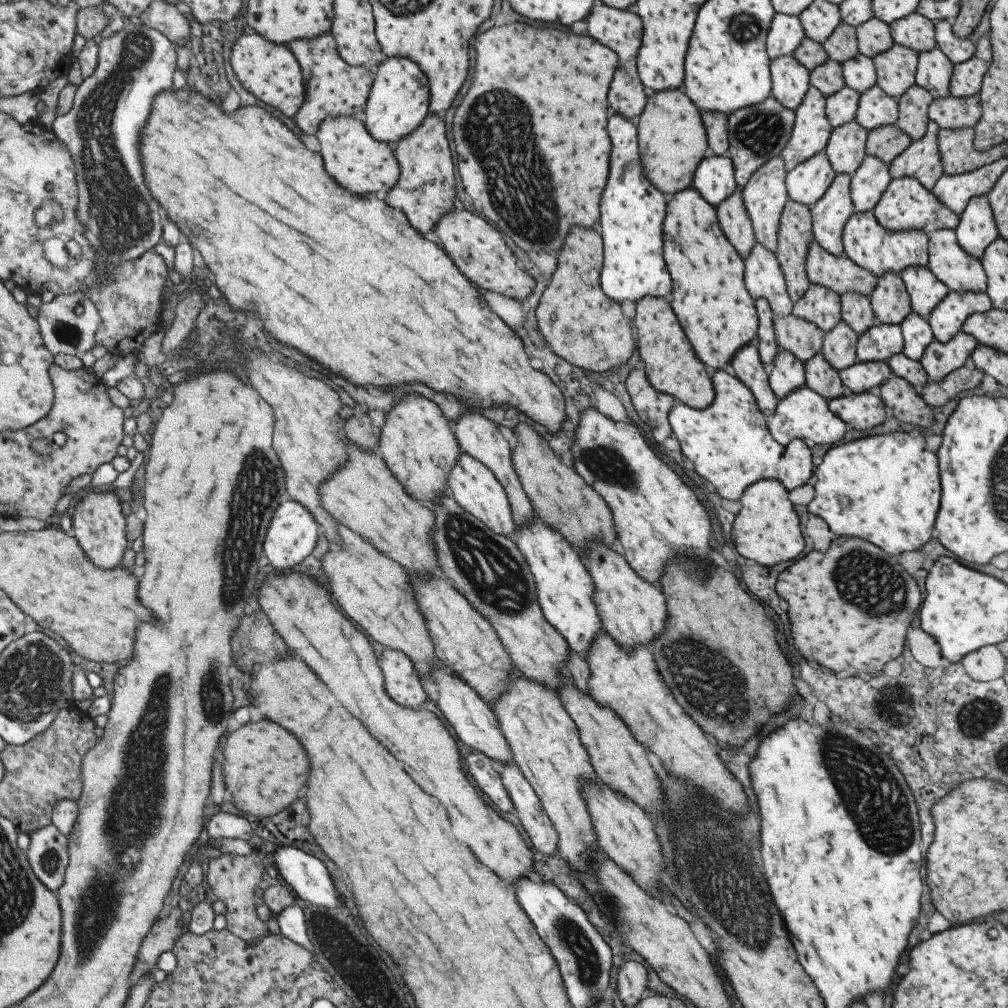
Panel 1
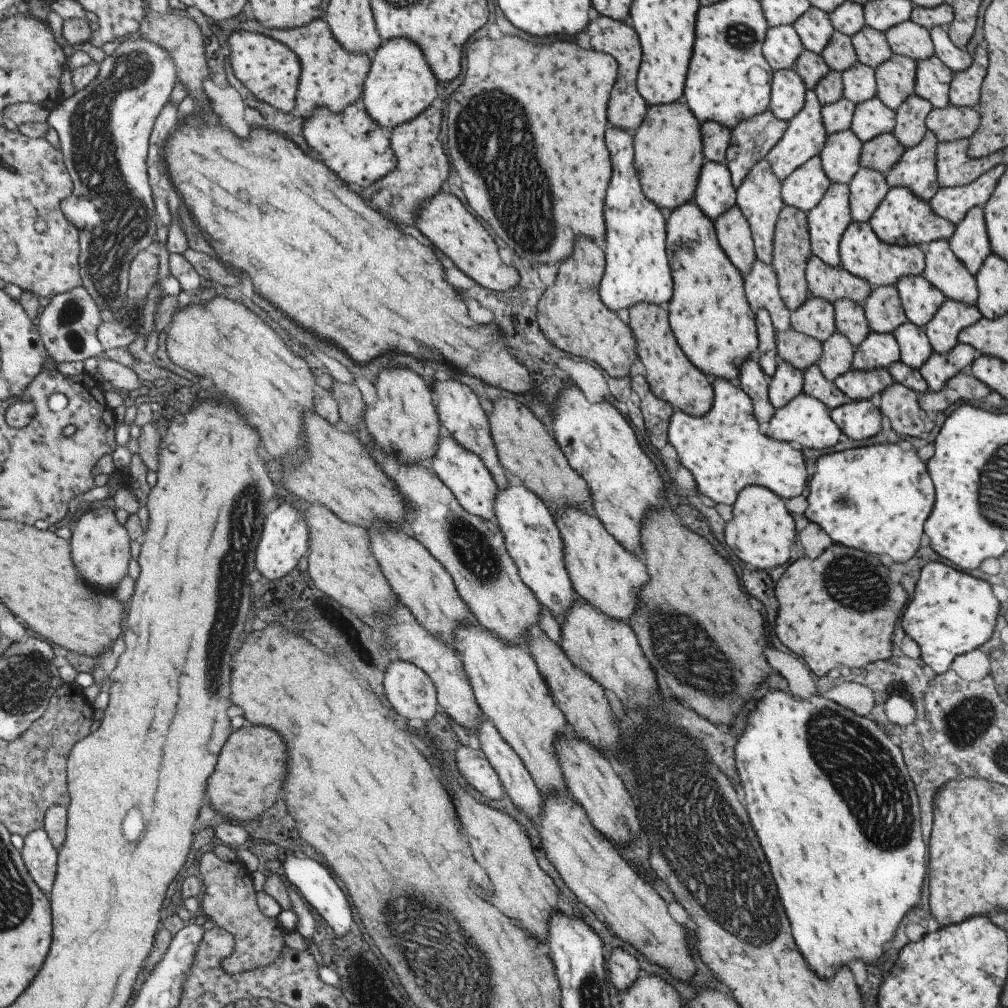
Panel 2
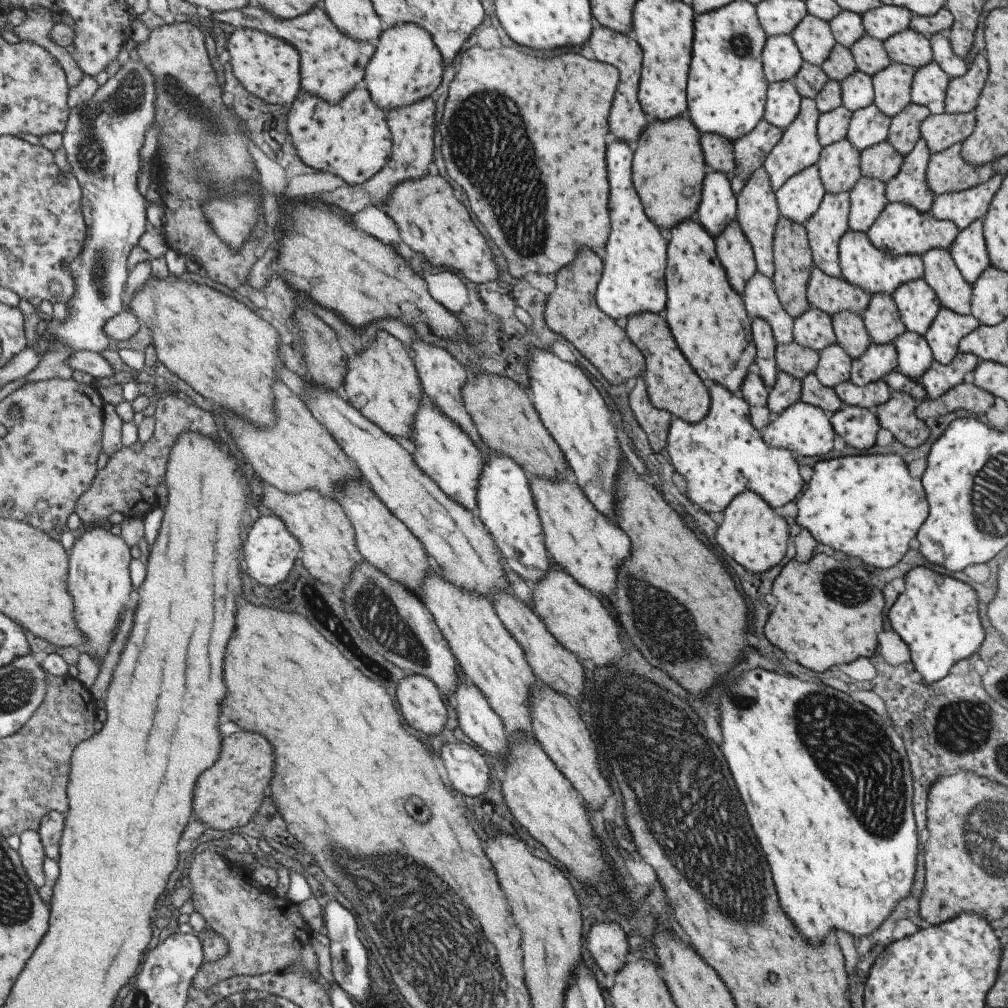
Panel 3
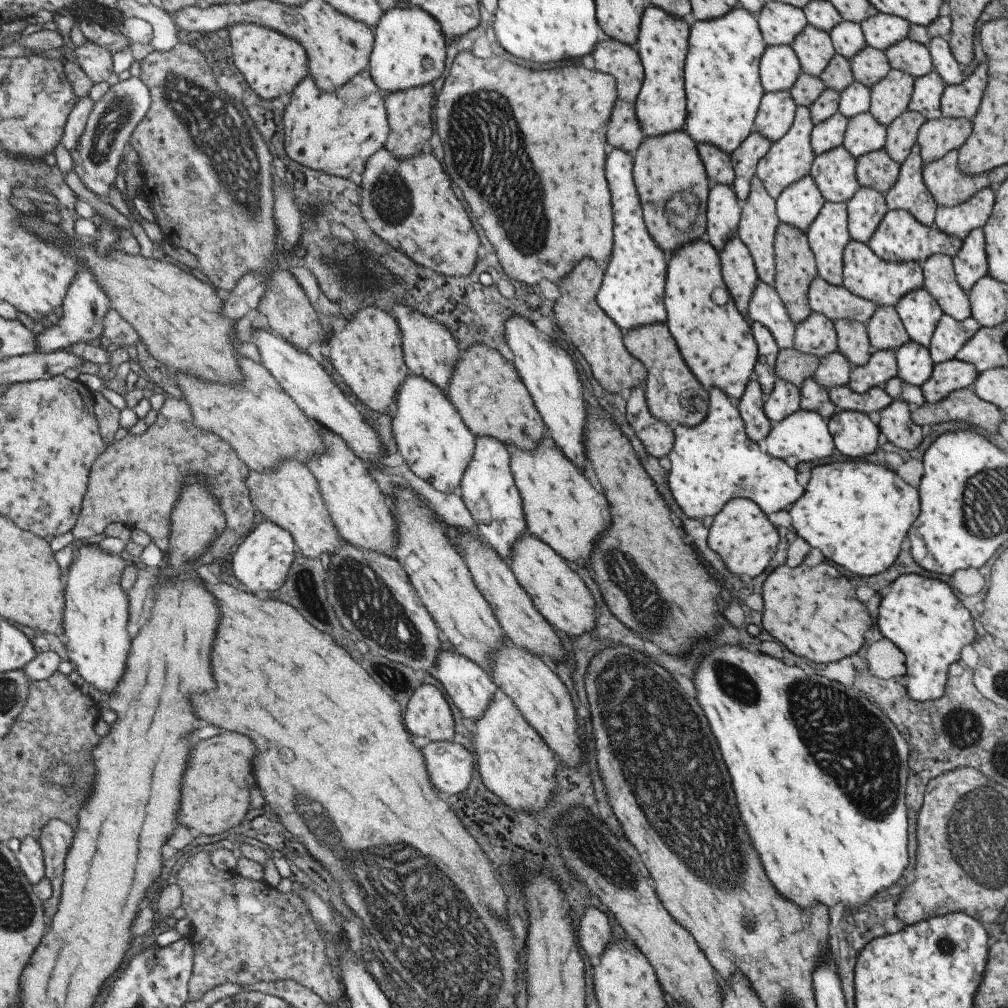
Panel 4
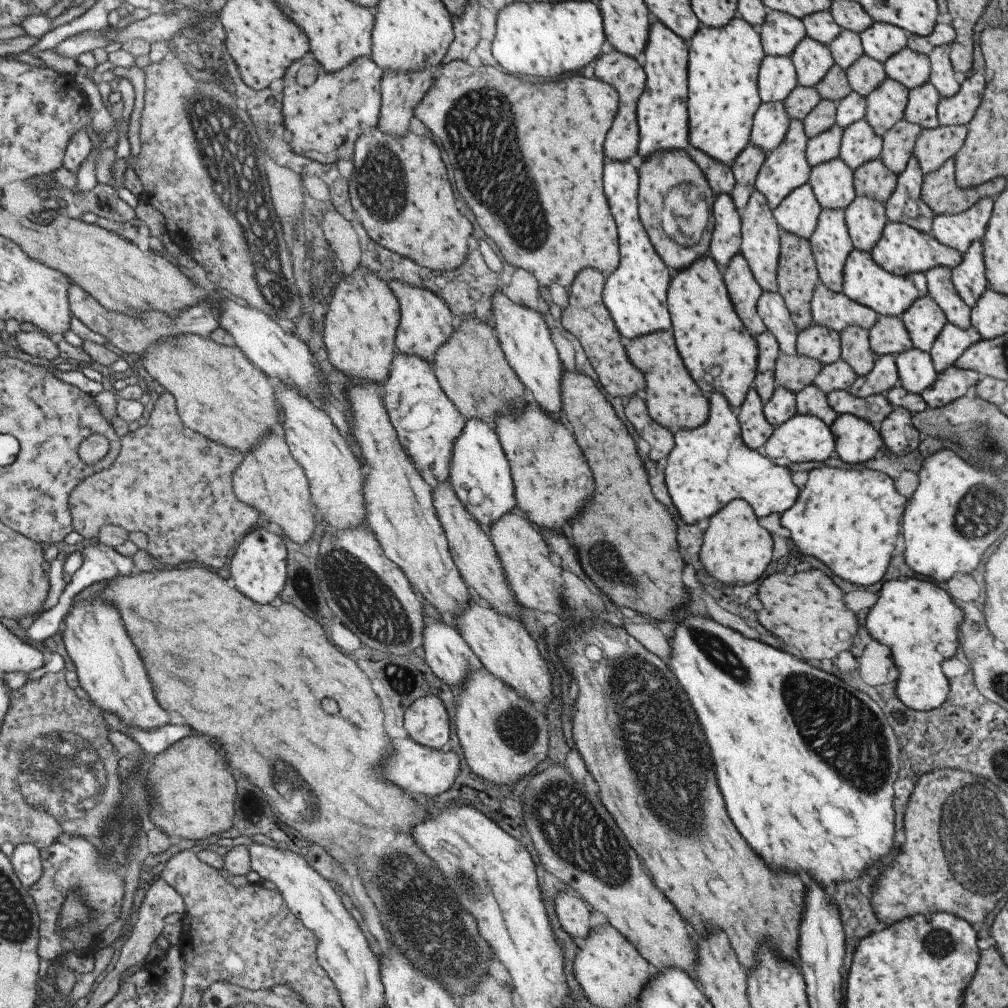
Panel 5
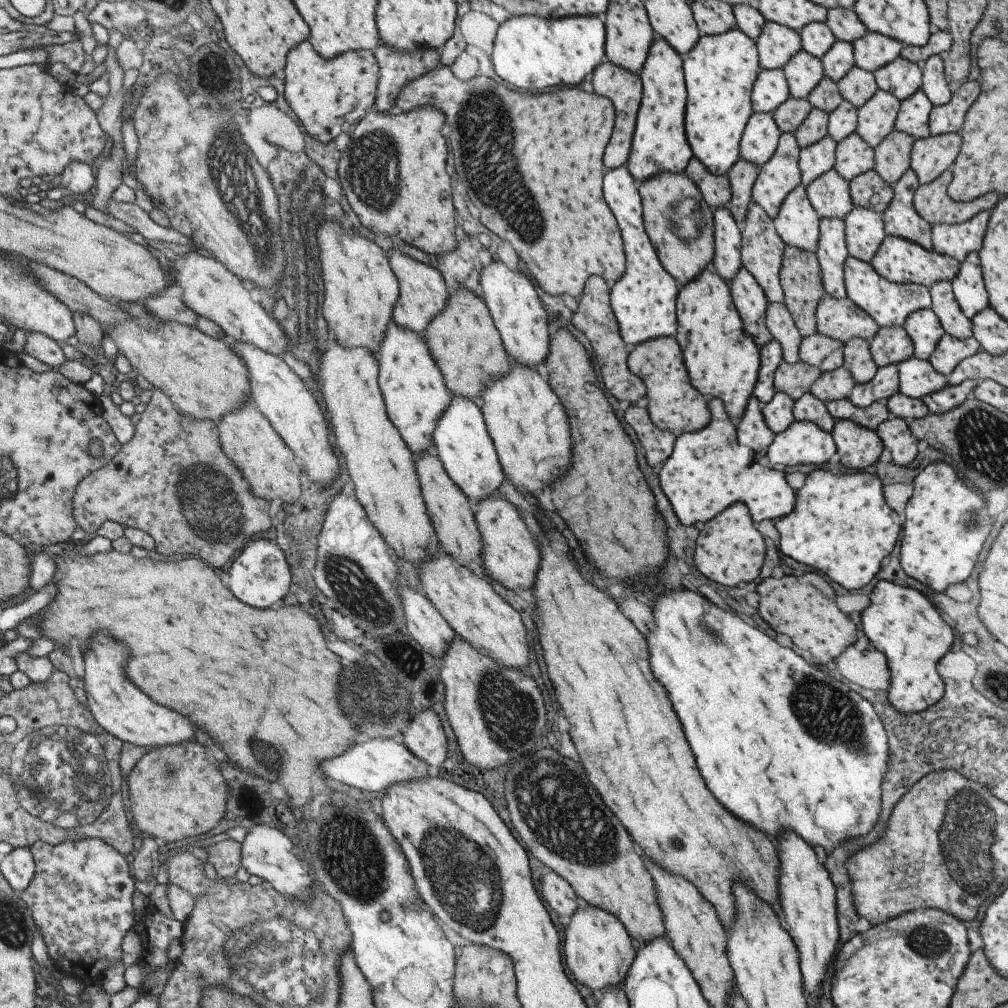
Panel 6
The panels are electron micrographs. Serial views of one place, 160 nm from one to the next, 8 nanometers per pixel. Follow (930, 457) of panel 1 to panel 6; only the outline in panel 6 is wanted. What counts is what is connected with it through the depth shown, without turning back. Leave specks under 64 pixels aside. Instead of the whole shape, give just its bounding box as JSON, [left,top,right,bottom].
[774,469,902,591]

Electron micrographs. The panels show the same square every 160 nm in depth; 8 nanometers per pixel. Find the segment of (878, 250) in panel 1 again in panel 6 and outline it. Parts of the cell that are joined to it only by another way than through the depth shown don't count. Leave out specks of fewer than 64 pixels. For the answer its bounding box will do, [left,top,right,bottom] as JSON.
[843,257,930,327]

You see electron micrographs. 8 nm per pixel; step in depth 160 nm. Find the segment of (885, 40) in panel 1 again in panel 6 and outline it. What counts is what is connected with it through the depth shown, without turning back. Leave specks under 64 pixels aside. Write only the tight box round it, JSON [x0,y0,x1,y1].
[837,65,878,109]

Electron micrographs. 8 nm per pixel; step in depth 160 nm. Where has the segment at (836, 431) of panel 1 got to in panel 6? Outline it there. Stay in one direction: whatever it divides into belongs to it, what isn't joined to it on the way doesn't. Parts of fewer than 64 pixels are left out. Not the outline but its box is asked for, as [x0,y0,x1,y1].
[766,421,836,466]

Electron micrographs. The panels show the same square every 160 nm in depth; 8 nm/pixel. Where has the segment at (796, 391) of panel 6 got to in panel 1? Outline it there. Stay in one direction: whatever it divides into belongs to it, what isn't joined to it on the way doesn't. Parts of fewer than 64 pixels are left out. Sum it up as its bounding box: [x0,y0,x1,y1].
[773,313,824,364]

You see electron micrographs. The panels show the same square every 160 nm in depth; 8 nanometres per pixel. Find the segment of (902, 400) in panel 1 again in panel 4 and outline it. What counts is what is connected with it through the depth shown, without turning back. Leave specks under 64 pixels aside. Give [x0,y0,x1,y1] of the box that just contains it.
[878,399,922,450]

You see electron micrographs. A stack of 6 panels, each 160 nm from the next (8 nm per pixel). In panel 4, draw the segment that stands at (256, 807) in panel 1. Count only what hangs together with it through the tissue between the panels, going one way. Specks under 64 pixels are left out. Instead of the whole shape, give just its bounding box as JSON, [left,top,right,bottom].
[179,732,255,836]

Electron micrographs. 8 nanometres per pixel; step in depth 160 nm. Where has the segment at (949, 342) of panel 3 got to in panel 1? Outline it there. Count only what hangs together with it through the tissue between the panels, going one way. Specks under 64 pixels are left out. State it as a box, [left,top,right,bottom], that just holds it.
[925,291,991,343]

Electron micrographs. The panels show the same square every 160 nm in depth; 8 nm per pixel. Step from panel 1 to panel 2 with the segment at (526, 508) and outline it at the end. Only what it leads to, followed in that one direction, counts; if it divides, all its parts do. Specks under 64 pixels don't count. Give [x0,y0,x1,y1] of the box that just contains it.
[431,380,510,489]

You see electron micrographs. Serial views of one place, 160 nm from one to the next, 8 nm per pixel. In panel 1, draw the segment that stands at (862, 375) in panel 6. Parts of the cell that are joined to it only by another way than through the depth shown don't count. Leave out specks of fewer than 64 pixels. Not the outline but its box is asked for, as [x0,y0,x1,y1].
[840,291,877,335]

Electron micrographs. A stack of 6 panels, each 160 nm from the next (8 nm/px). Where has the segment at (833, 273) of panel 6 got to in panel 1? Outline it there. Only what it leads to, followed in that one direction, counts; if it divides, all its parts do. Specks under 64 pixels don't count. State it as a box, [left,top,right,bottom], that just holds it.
[809,174,854,255]

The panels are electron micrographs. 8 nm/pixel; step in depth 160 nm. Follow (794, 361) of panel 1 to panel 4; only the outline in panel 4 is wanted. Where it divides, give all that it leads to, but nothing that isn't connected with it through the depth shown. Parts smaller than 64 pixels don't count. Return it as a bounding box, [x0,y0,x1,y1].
[763,379,800,423]

